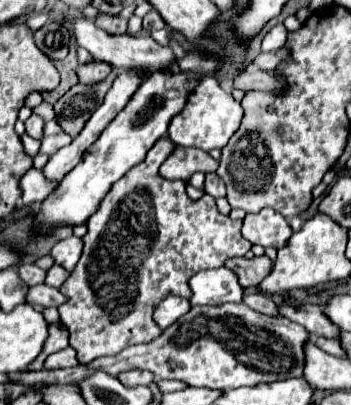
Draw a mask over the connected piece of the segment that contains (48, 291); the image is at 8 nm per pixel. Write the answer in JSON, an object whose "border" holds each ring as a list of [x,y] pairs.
{"border":[[[40,284],[40,286],[32,286],[28,292],[28,304],[42,304],[42,306],[60,306],[60,302],[64,302],[66,296],[48,284]]]}

